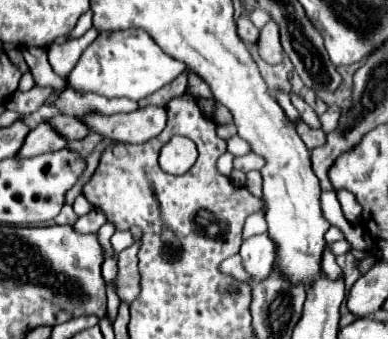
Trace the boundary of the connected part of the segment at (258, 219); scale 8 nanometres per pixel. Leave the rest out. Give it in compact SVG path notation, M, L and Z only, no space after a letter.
M265 205L261 207L259 213L253 213L247 217L245 221L245 229L243 229L243 239L247 239L247 235L259 235L267 231L267 223L265 223Z

